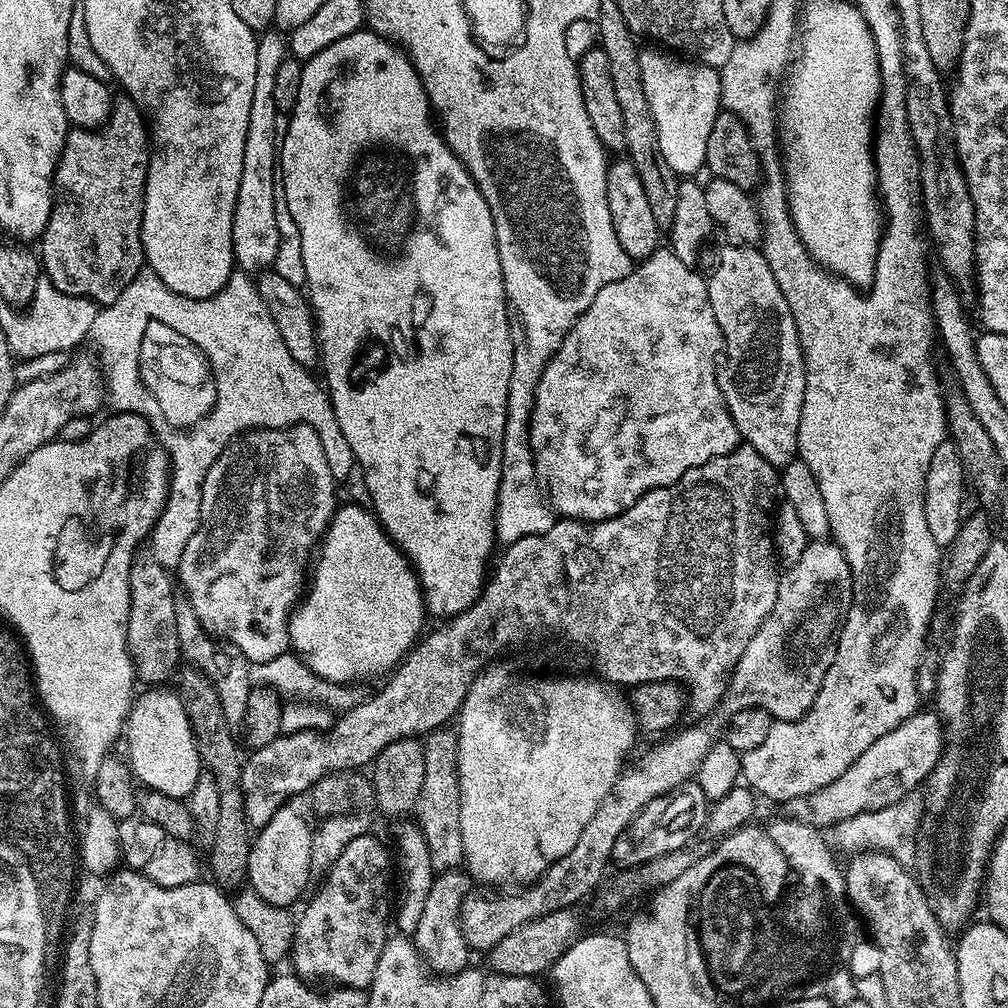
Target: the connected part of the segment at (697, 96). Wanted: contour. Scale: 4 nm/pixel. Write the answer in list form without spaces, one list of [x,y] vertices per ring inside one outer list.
[[[644,48],[640,52],[642,86],[645,87],[650,112],[657,126],[662,157],[666,158],[670,170],[678,177],[688,178],[706,164],[710,126],[714,126],[714,118],[722,111],[720,73],[708,64],[664,52],[655,52],[652,48]]]

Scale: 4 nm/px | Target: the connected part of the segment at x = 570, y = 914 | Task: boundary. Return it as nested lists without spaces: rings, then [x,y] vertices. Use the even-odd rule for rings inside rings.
[[[559,908],[518,926],[518,930],[510,930],[510,934],[502,938],[502,942],[487,949],[487,967],[507,976],[536,978],[541,975],[539,972],[547,973],[558,957],[581,935],[580,920],[574,913],[572,908]]]

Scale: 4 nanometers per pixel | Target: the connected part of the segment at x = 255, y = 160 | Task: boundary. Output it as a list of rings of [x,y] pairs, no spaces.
[[[264,30],[259,33],[258,71],[254,73],[254,98],[250,102],[250,126],[246,126],[246,150],[242,150],[242,182],[238,182],[238,198],[234,202],[232,223],[232,259],[244,274],[259,274],[271,269],[280,252],[278,212],[278,109],[274,102],[274,78],[278,66],[289,55],[285,33]]]

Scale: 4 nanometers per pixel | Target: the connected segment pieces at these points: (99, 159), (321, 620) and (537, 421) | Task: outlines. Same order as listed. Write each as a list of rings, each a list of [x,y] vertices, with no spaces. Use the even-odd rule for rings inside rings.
[[[120,94],[111,101],[111,112],[103,125],[98,128],[73,127],[64,139],[64,149],[60,151],[60,160],[56,163],[54,177],[54,199],[52,201],[52,213],[46,222],[44,232],[38,241],[38,259],[43,275],[58,290],[62,290],[71,296],[85,296],[100,306],[113,304],[134,282],[134,278],[145,267],[144,247],[142,246],[142,214],[144,213],[144,187],[148,177],[148,161],[150,159],[150,129],[146,123],[146,117],[141,109],[127,94]]]
[[[344,503],[337,507],[315,553],[306,591],[288,618],[291,651],[321,679],[331,681],[334,676],[335,682],[343,685],[367,681],[367,676],[383,677],[391,673],[425,631],[426,605],[416,569],[408,563],[408,557],[390,539],[375,515],[364,508]],[[332,640],[336,640],[336,675],[332,675]]]
[[[671,247],[657,248],[639,261],[634,271],[626,274],[626,278],[611,280],[606,286],[602,286],[602,290],[598,290],[598,294],[594,294],[594,302],[590,302],[586,311],[576,319],[572,329],[564,336],[559,350],[546,362],[538,378],[532,415],[528,417],[528,444],[532,448],[532,466],[536,470],[539,487],[557,517],[585,522],[608,520],[609,517],[622,514],[630,506],[634,506],[634,502],[638,502],[638,498],[642,498],[650,490],[665,488],[678,482],[678,478],[686,470],[702,466],[702,462],[710,462],[741,447],[740,431],[734,424],[734,418],[730,416],[716,377],[724,335],[718,326],[718,318],[714,316],[714,306],[710,306],[708,281],[696,271],[693,265],[682,262],[682,258],[678,258]]]

